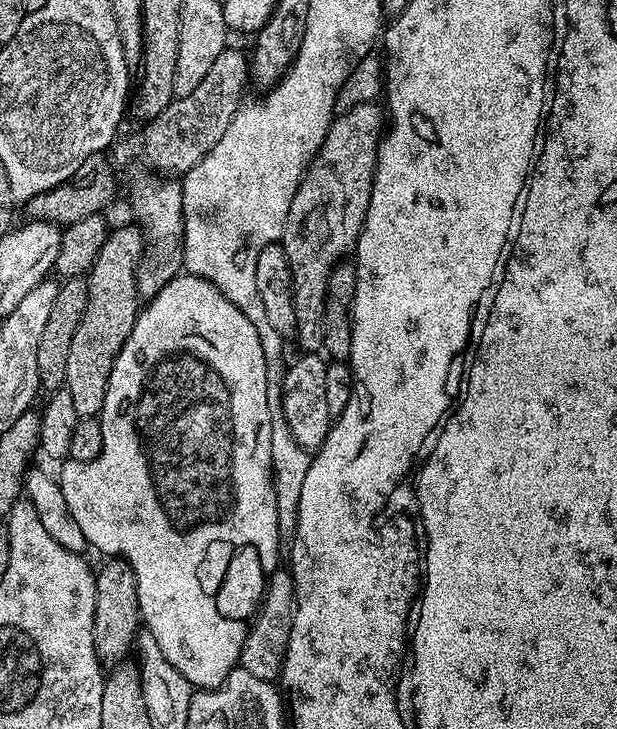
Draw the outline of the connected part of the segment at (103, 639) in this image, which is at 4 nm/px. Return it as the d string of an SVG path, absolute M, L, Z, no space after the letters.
M112 558L106 562L95 575L94 646L101 663L112 668L129 657L127 654L133 649L142 621L132 567L122 558Z

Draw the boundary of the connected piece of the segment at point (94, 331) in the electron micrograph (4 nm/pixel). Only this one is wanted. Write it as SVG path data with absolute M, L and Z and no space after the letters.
M113 227L109 231L106 242L102 242L102 250L98 250L98 258L94 258L94 266L86 274L88 281L86 314L82 314L82 322L78 322L78 330L74 330L74 338L70 341L70 358L66 361L66 378L64 379L70 399L74 401L74 410L78 410L81 417L99 417L102 406L106 402L106 386L110 382L110 370L126 338L130 338L130 330L134 330L134 322L138 315L136 267L144 249L144 234L139 227L131 227Z

